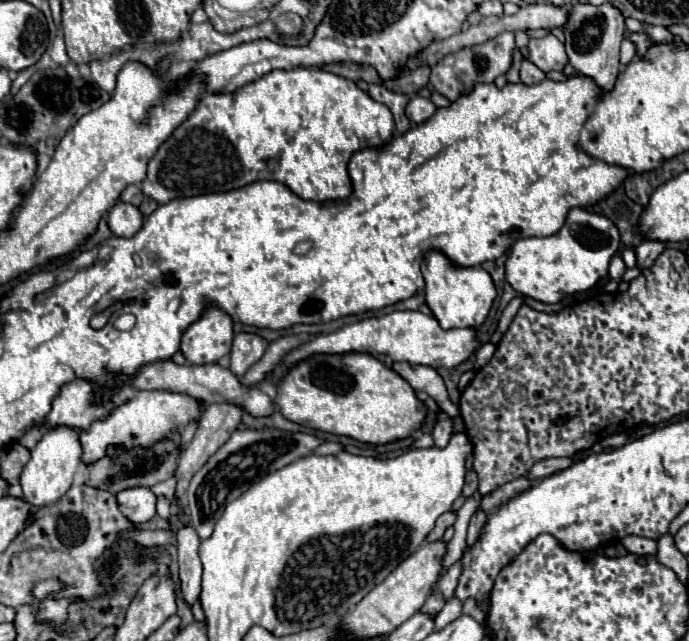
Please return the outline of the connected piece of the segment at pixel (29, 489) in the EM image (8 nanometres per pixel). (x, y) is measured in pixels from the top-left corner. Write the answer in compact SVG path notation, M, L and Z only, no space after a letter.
M57 426L55 430L43 434L43 438L31 450L31 460L25 464L21 472L21 488L25 502L37 508L59 502L65 496L65 492L71 488L75 470L81 466L79 456L81 456L81 448L79 448L77 432L73 432L69 426Z

